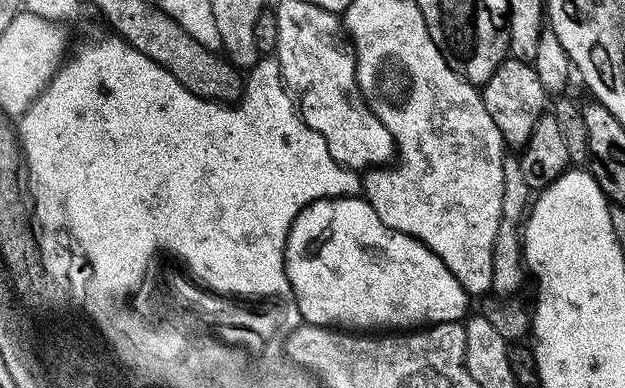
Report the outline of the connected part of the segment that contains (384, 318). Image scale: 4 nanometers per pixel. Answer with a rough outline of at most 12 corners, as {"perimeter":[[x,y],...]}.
{"perimeter":[[360,196],[294,218],[305,324],[454,324],[468,292]]}

